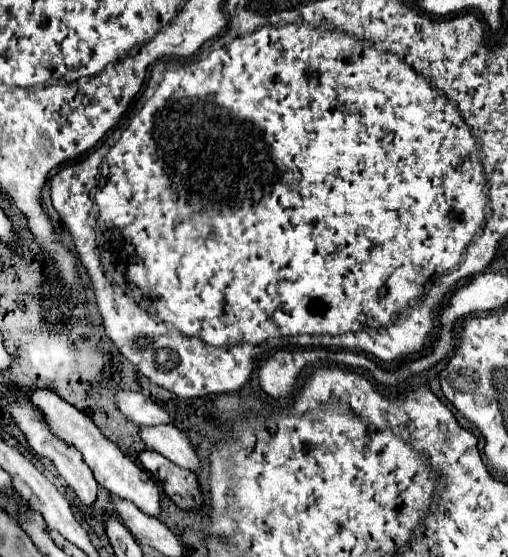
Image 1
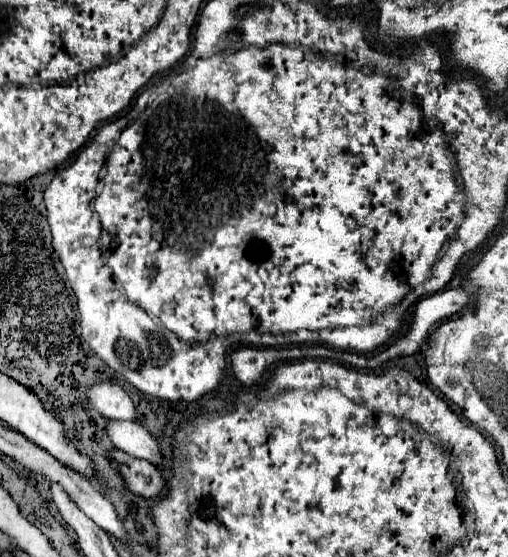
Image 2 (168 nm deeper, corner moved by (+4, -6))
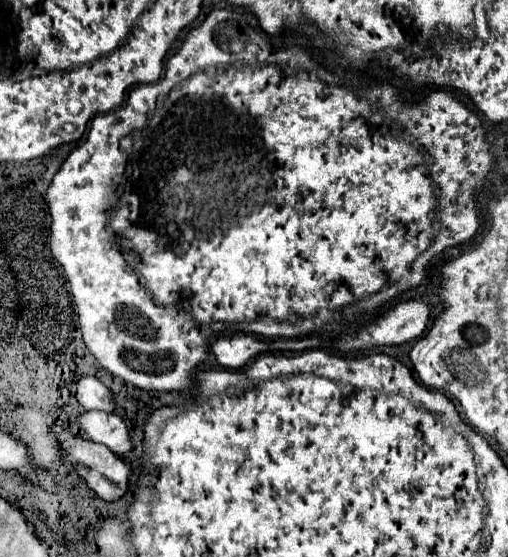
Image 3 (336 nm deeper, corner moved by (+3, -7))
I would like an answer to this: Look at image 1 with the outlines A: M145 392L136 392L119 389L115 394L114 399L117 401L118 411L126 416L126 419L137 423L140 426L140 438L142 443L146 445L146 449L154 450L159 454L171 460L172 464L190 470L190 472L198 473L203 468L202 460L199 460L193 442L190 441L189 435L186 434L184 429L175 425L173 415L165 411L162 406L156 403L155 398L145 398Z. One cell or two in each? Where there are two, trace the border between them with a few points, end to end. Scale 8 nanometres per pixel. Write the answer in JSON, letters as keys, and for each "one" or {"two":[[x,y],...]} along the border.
{"A":{"two":[[174,424],[160,423],[158,425],[143,425],[140,427]]}}

